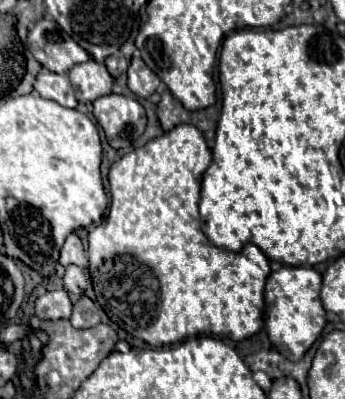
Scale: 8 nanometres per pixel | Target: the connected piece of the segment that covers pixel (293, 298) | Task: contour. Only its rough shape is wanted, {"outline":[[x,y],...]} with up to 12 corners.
{"outline":[[282,266],[266,282],[266,332],[298,362],[326,310],[320,274]]}

